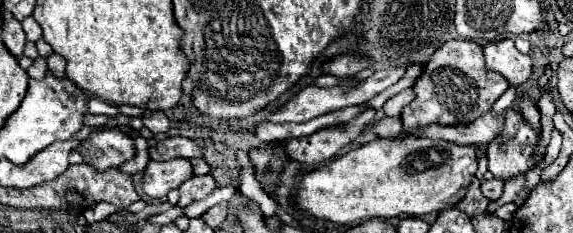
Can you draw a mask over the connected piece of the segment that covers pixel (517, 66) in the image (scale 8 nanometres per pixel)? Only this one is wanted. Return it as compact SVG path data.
M511 38L483 46L485 64L489 70L503 74L509 84L523 84L531 76L531 58L521 54Z

